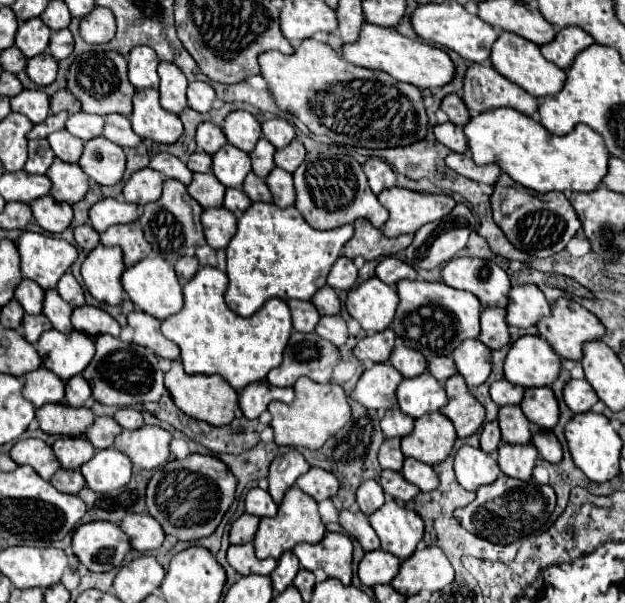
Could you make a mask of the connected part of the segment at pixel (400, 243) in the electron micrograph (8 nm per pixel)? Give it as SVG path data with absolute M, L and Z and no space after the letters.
M358 218L354 228L356 228L356 232L354 232L352 240L348 240L346 246L344 246L344 256L346 258L362 256L364 260L374 260L374 258L380 258L380 256L394 256L396 252L404 250L412 242L410 234L402 234L402 236L396 236L396 238L386 238L382 234L382 230L374 228L364 218Z

